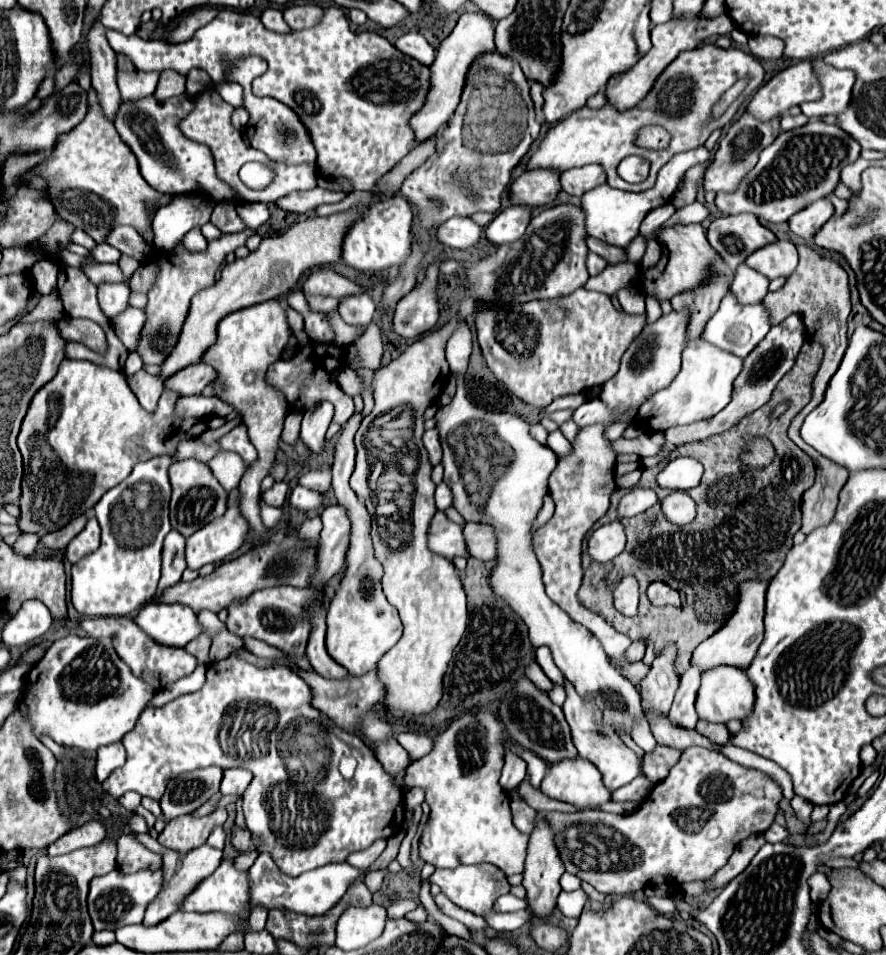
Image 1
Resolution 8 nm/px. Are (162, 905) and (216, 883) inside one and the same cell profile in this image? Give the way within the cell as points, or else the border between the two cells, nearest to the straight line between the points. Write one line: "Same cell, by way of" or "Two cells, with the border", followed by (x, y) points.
Two cells, with the border (180, 910), (185, 898), (192, 894), (193, 890), (205, 878), (213, 874), (224, 860)

